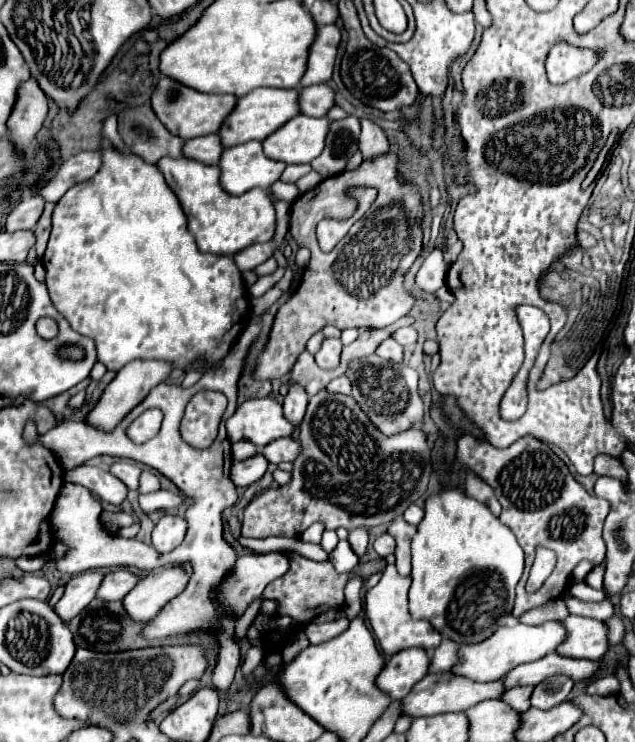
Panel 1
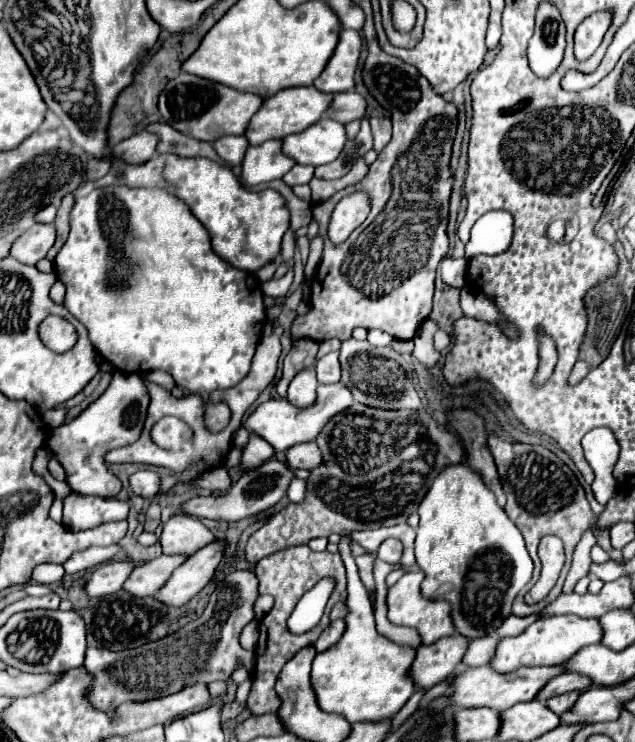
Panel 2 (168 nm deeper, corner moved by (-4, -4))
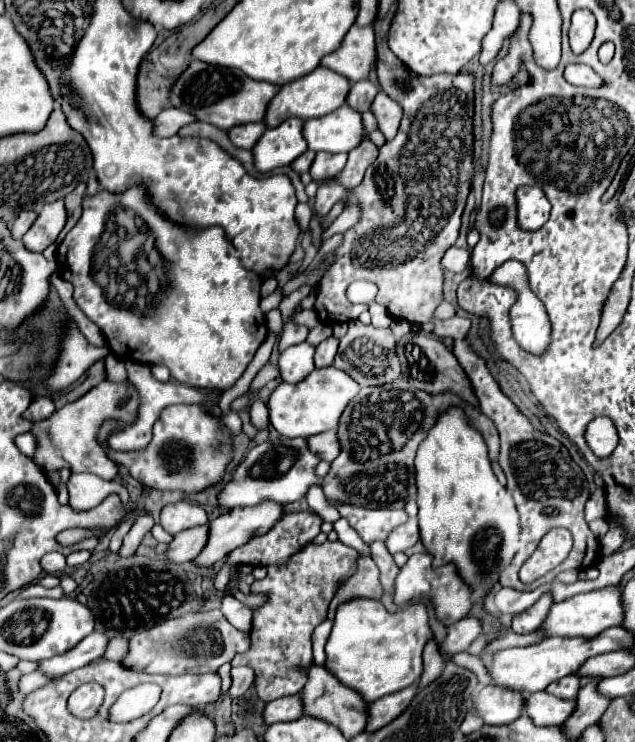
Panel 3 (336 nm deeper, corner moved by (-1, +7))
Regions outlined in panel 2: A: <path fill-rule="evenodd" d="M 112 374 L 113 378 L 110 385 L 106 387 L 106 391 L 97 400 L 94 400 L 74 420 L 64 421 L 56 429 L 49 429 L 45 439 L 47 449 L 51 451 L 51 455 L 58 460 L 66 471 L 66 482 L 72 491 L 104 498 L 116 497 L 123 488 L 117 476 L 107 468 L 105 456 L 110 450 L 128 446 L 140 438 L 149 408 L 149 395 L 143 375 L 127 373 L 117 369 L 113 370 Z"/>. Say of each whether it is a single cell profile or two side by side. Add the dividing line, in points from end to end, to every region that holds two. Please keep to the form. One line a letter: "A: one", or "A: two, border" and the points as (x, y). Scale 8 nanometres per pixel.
A: one

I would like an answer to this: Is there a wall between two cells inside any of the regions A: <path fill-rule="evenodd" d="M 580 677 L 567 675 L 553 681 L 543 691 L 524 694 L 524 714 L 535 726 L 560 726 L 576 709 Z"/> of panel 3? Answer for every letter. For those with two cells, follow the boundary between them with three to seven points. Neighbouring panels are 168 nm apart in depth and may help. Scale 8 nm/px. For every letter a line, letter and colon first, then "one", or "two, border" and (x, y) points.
A: two, border (544, 690), (559, 698), (575, 700)

